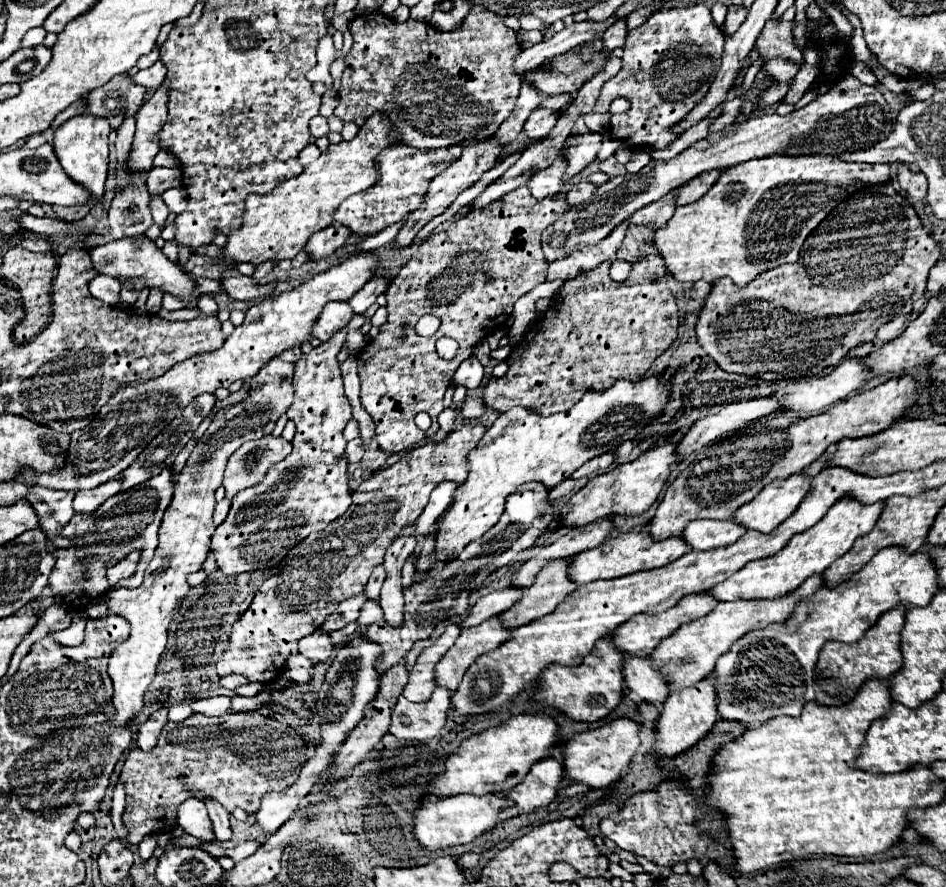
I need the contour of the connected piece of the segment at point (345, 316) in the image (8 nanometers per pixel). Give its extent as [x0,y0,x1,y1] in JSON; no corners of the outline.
[314,301,356,341]

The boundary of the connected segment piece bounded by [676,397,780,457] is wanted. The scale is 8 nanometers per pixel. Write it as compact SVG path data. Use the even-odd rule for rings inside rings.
M770 397L726 403L726 407L722 407L720 413L698 419L690 427L690 431L684 435L684 439L678 443L676 453L680 457L686 457L692 451L698 451L698 449L710 445L712 441L720 439L728 431L740 431L756 421L768 421L778 415L780 415L778 405L774 405L774 401L770 401Z

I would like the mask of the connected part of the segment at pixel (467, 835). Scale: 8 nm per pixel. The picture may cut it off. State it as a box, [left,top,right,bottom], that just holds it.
[412,793,506,851]

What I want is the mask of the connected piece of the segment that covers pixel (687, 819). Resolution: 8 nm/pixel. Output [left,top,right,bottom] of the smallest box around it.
[600,781,726,867]

